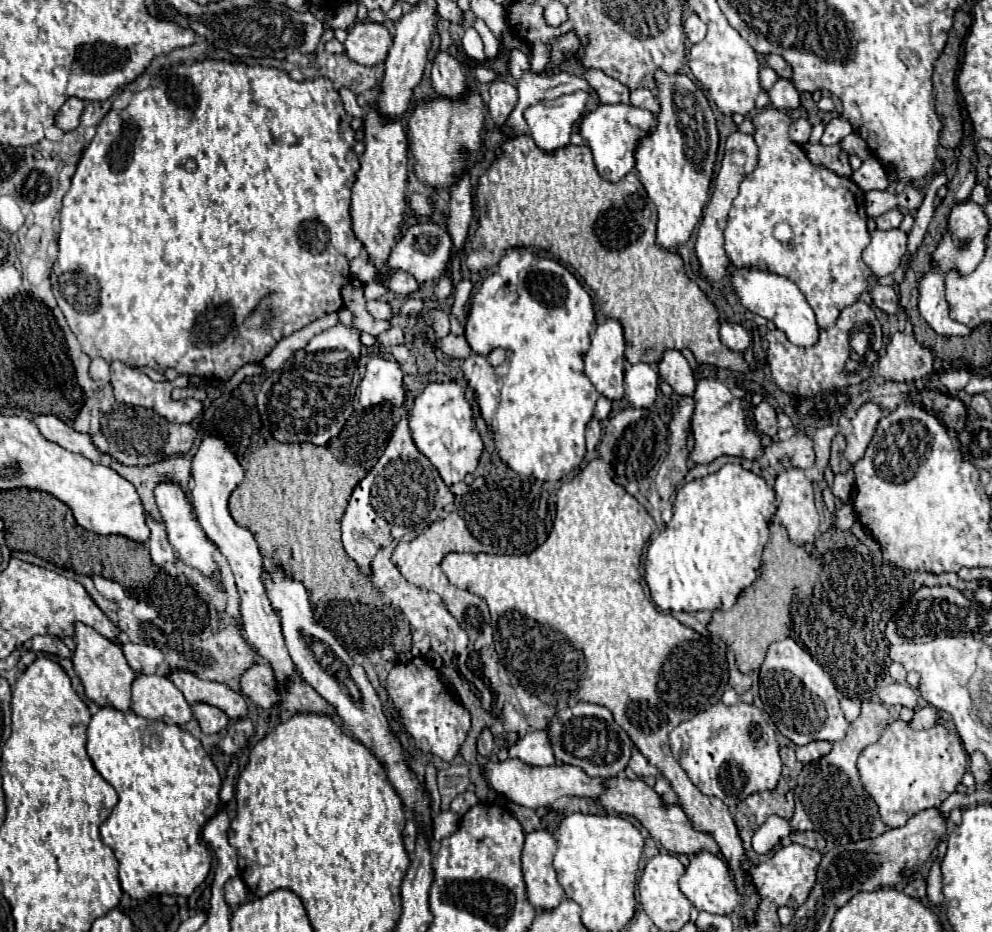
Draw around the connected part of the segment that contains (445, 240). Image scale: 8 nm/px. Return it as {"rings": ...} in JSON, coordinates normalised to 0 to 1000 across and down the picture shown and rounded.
{"rings":[[[436,237],[420,239],[416,244],[412,244],[410,250],[404,254],[404,259],[396,265],[396,269],[391,277],[392,291],[394,293],[408,291],[408,293],[416,295],[418,299],[422,299],[422,304],[441,302],[451,289],[451,282],[455,278],[455,265],[457,265],[455,254],[447,244],[443,244]]]}

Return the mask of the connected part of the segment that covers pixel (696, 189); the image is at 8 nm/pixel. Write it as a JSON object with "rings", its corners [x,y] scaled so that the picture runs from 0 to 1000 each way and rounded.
{"rings":[[[662,74],[660,89],[660,104],[666,117],[660,123],[658,141],[642,153],[640,181],[664,229],[660,260],[664,265],[678,267],[697,254],[713,218],[723,171],[723,136],[715,108],[691,78],[674,80]]]}

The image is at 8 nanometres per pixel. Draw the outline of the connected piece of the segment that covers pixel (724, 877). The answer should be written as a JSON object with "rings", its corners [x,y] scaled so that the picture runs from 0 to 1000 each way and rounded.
{"rings":[[[705,913],[697,920],[695,930],[691,932],[689,941],[684,943],[686,958],[699,969],[703,977],[713,977],[721,982],[737,982],[739,975],[747,969],[747,960],[743,958],[741,945],[737,943],[733,924],[717,917],[715,913]]]}

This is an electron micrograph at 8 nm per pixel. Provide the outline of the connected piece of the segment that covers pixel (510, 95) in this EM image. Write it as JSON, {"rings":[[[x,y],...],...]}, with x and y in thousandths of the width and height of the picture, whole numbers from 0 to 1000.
{"rings":[[[501,85],[495,89],[493,100],[495,100],[495,106],[491,111],[493,123],[497,126],[501,136],[507,136],[507,132],[513,128],[515,119],[521,113],[521,95],[509,85]]]}

